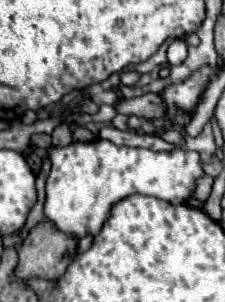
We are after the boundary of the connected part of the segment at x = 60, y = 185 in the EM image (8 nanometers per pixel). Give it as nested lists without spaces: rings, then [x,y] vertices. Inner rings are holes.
[[[96,139],[90,143],[70,143],[68,147],[34,151],[40,157],[48,155],[52,161],[44,215],[60,231],[72,233],[74,237],[98,235],[112,205],[136,193],[162,199],[170,205],[184,203],[194,193],[196,181],[204,177],[200,155],[180,147],[172,151],[152,151],[144,147],[118,147],[110,141]]]

